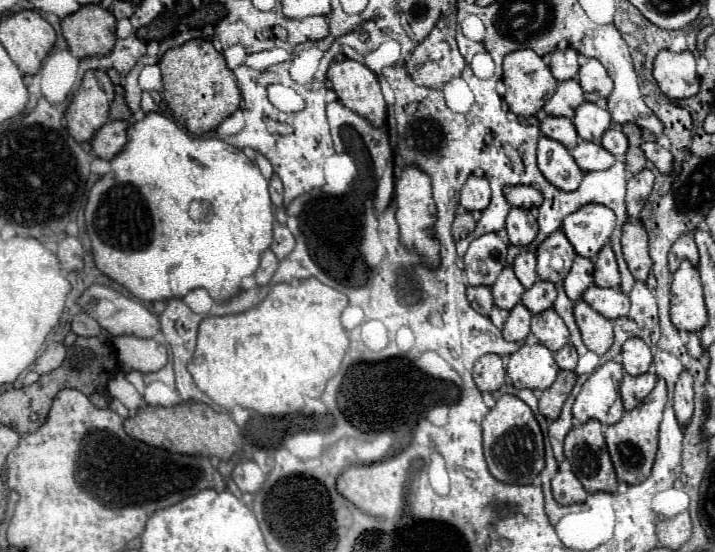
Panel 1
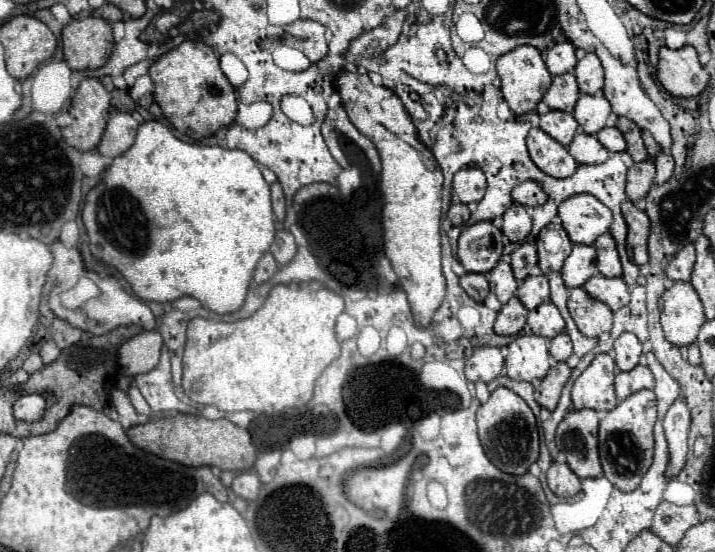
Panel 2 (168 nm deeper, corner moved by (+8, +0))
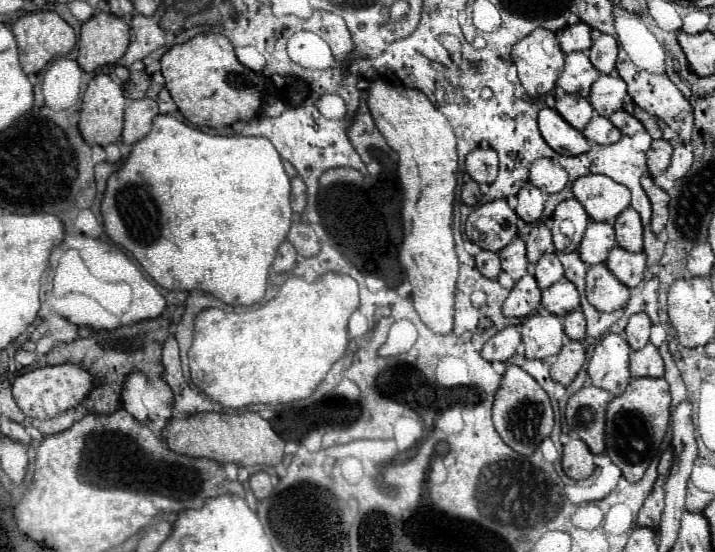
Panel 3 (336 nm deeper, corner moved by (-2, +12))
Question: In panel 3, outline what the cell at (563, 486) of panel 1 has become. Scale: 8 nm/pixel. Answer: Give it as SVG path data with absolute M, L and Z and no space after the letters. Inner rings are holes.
M571 438L563 446L563 470L573 480L589 478L593 474L593 454L581 438Z

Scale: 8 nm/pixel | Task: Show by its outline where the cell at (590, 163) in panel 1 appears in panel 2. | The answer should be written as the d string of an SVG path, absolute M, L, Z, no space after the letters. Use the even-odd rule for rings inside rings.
M577 132L567 150L579 164L603 164L611 156L595 136L585 132Z

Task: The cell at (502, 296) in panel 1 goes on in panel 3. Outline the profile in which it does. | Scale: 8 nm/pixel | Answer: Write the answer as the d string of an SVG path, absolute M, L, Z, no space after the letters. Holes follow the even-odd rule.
M515 238L511 244L507 244L505 248L501 248L497 254L501 258L503 270L513 280L519 280L527 272L529 264L527 264L527 258L525 258L525 242L521 238Z

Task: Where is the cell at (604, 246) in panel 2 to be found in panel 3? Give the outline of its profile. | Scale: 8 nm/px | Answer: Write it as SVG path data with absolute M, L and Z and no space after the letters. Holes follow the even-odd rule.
M627 208L623 210L617 220L613 222L615 232L617 232L617 242L621 248L629 252L641 252L643 250L643 226L641 226L641 216L633 210Z

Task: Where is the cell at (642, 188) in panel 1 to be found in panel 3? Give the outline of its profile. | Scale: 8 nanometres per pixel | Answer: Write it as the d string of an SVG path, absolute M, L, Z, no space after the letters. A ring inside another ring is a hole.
M663 138L653 140L651 148L647 150L647 166L649 166L649 174L653 178L657 178L659 174L665 172L665 168L671 162L671 152L673 152L673 146L667 140L663 140Z

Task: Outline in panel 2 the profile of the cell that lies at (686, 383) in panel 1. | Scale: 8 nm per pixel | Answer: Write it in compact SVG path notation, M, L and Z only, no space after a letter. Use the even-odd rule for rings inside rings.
M679 396L667 410L665 418L663 418L663 428L665 428L665 436L669 442L669 452L671 452L671 462L667 468L669 476L679 474L679 470L685 464L685 456L687 456L687 434L689 434L689 408L685 404L685 398Z

